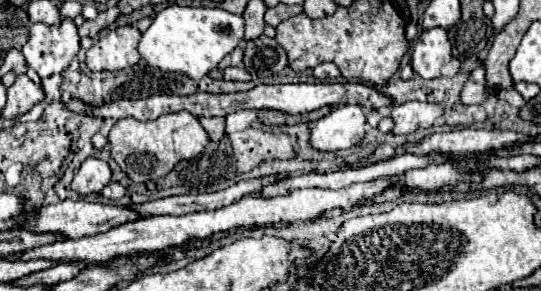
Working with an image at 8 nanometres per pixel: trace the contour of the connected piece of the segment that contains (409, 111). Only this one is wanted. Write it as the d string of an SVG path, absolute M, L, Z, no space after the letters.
M408 101L404 105L392 107L392 119L394 119L392 135L408 135L414 133L416 129L432 127L440 115L442 115L442 105L434 103Z

